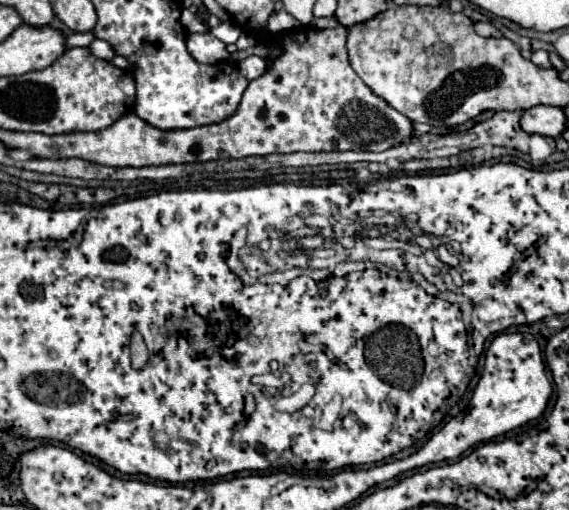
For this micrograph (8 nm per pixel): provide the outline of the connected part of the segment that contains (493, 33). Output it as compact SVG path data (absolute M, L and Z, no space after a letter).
M477 21L477 23L475 23L475 31L477 31L481 37L503 37L503 33L501 33L497 27L493 27L491 23L481 23L481 21Z

